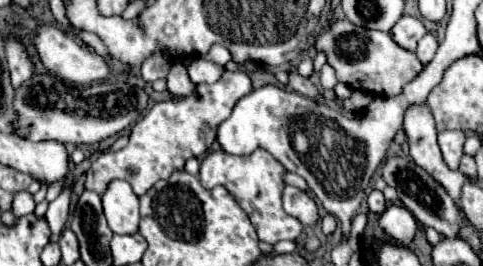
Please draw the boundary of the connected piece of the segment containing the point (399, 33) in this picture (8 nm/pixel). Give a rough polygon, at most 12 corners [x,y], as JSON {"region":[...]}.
{"region":[[401,16],[391,28],[393,40],[415,52],[427,34],[419,18]]}

